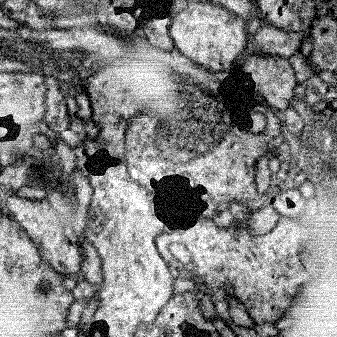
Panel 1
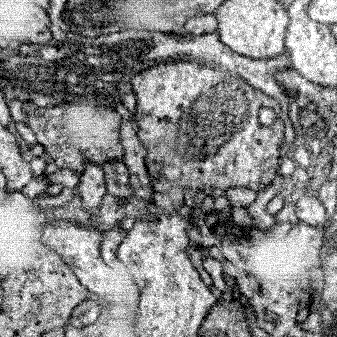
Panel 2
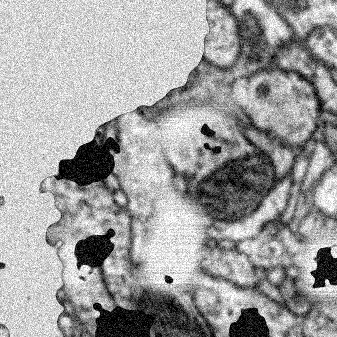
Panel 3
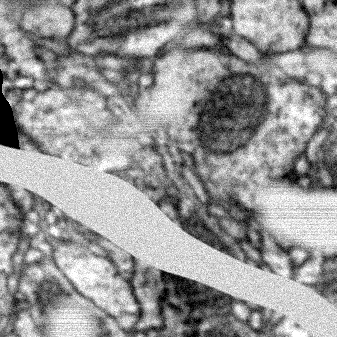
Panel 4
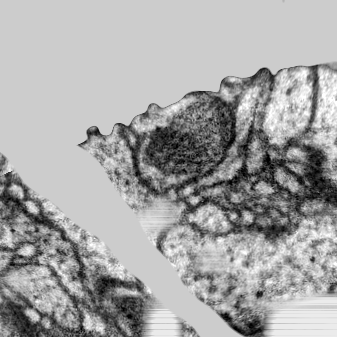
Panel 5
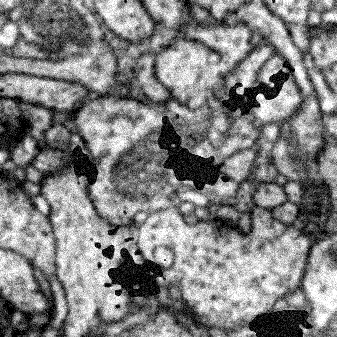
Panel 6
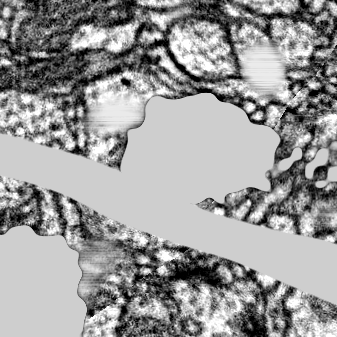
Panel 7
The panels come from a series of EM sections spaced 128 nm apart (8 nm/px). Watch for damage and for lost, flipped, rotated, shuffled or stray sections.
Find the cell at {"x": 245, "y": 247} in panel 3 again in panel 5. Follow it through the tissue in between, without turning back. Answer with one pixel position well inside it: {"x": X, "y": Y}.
{"x": 264, "y": 189}

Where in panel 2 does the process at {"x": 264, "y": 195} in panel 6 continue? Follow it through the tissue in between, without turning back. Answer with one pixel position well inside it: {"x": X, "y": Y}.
{"x": 310, "y": 210}

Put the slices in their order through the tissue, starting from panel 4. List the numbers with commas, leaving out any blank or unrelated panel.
4, 7, 2, 1, 6, 5, 3

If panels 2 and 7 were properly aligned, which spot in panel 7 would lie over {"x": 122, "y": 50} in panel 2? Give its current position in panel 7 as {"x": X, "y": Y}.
{"x": 73, "y": 66}

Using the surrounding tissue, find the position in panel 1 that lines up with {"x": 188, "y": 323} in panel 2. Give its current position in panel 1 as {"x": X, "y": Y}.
{"x": 144, "y": 298}

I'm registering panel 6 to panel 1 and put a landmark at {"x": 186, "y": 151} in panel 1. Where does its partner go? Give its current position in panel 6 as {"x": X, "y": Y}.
{"x": 146, "y": 188}

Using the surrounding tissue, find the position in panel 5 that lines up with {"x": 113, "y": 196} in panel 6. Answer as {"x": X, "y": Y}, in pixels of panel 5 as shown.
{"x": 155, "y": 173}

